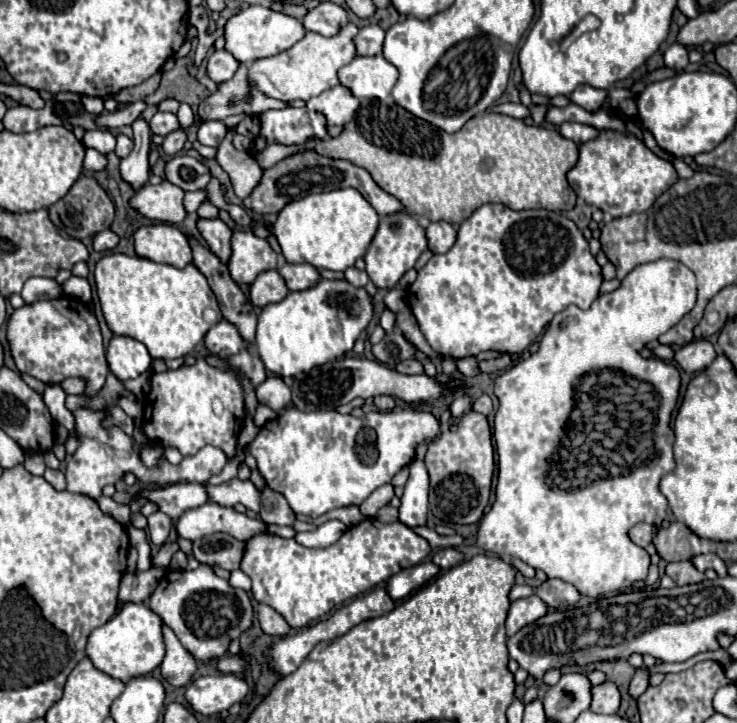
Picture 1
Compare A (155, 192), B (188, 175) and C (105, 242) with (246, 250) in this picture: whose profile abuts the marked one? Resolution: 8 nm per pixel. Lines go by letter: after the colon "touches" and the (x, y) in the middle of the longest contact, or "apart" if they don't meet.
A: apart
B: apart
C: apart

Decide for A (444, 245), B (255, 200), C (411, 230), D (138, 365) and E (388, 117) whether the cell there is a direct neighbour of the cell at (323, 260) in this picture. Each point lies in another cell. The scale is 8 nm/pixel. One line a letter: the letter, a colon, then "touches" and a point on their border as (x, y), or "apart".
A: apart
B: touches (330, 191)
C: touches (373, 235)
D: apart
E: apart

